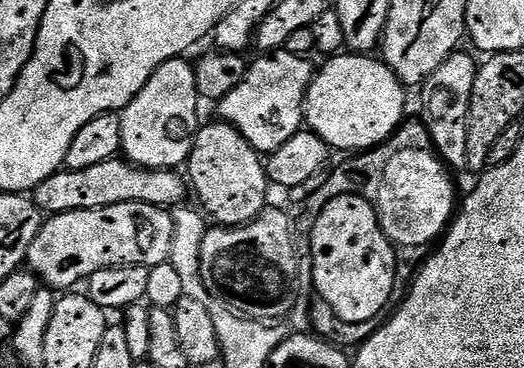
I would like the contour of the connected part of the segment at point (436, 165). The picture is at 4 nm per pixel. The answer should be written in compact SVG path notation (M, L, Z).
M392 148L391 159L385 163L383 175L379 177L375 197L364 196L377 211L383 234L400 250L419 249L430 241L438 242L446 234L457 209L452 174L448 166L427 149Z

